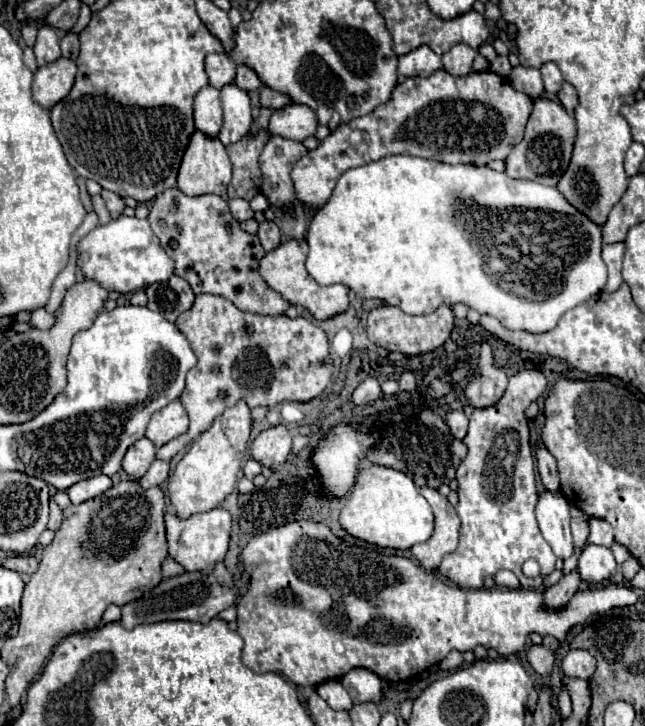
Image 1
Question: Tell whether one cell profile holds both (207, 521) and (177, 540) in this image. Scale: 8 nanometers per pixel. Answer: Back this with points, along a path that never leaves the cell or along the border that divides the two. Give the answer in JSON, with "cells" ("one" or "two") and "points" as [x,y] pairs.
{"cells":"one","points":[[178,528]]}

